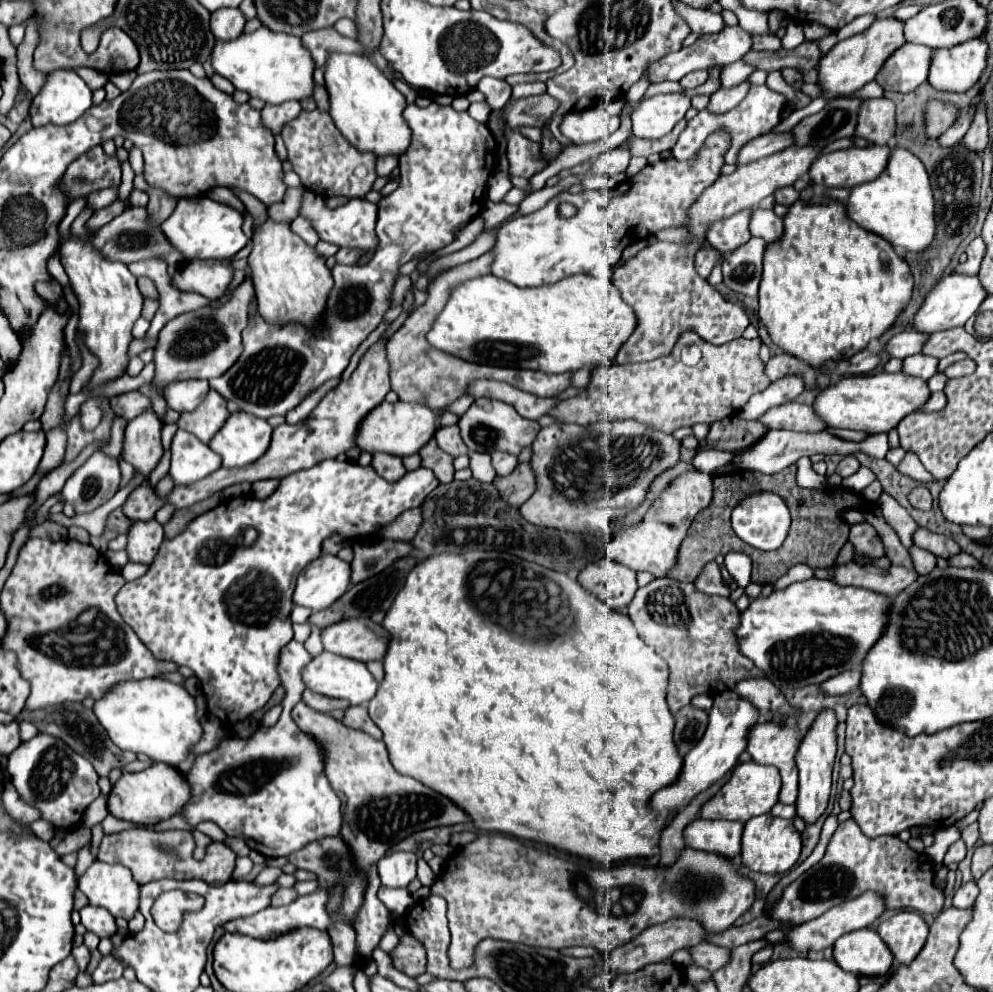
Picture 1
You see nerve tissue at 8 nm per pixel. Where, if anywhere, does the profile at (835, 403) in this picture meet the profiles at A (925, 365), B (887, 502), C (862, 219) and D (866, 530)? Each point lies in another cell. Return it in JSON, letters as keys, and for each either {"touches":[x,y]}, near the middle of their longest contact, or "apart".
{"A":{"touches":[914,376]},"B":"apart","C":"apart","D":"apart"}

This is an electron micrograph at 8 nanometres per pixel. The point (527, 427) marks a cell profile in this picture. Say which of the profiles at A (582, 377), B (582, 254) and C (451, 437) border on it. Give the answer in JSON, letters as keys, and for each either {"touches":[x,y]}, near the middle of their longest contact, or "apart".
{"A":"apart","B":"apart","C":{"touches":[462,438]}}

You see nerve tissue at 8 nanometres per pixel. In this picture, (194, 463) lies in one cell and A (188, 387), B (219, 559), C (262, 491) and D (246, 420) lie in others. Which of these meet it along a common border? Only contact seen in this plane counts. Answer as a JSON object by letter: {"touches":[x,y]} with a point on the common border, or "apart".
{"A":"apart","B":"apart","C":"apart","D":{"touches":[216,452]}}

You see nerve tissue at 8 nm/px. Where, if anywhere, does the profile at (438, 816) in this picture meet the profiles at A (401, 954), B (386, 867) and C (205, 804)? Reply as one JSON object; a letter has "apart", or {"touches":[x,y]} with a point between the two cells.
{"A":"apart","B":{"touches":[382,857]},"C":{"touches":[321,766]}}

